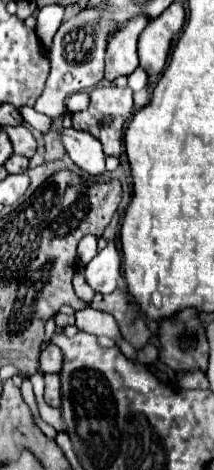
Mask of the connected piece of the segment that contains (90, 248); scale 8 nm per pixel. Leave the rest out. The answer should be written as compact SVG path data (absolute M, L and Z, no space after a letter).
M84 236L78 244L78 260L80 264L88 264L96 256L96 238L94 236Z

